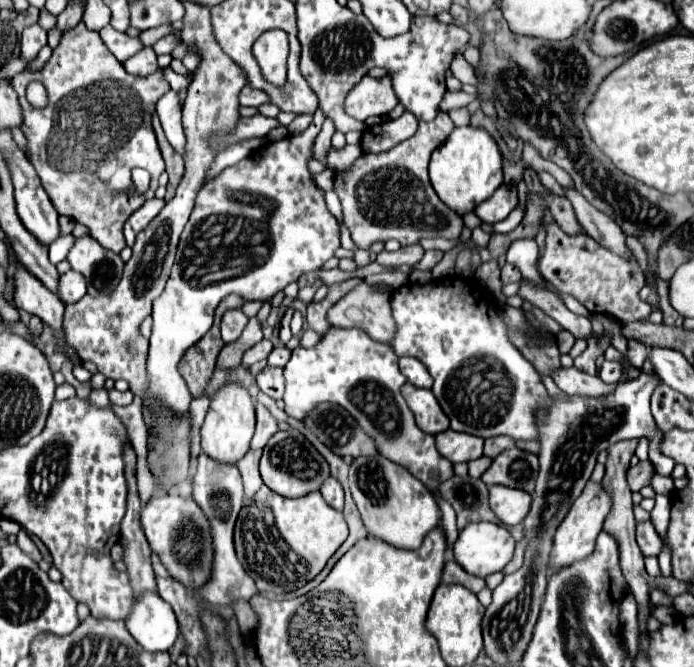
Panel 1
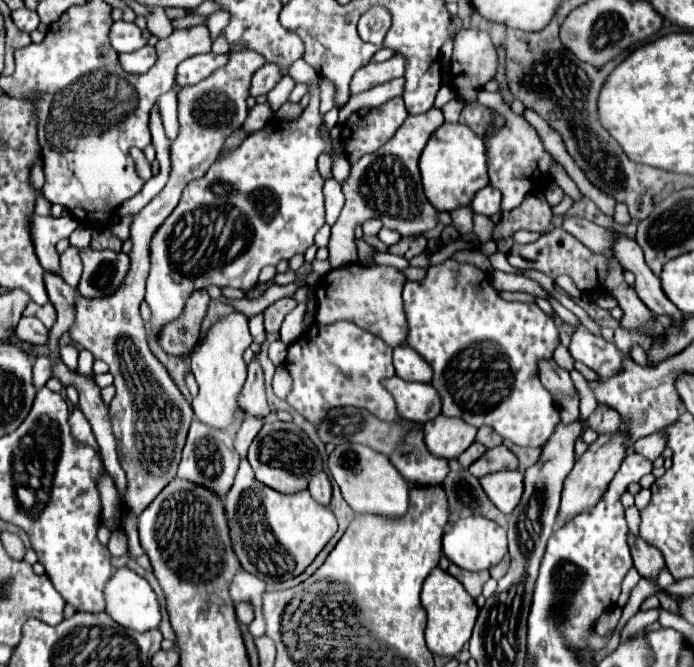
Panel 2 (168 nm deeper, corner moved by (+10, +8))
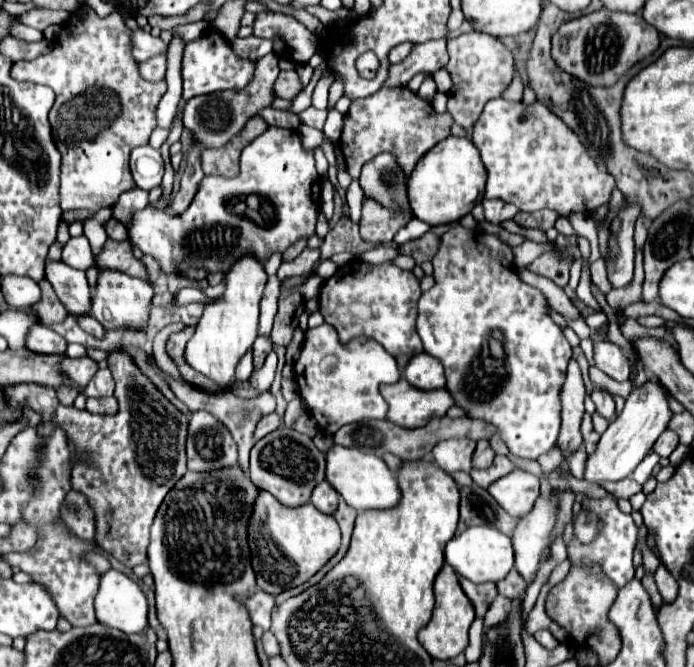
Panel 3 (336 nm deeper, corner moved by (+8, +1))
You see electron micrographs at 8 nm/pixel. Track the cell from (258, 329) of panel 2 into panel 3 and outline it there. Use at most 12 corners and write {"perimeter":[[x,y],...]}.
{"perimeter":[[268,277],[260,301],[260,335],[270,335],[280,279]]}

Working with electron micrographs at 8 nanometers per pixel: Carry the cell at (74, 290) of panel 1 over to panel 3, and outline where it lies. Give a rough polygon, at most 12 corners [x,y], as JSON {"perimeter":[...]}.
{"perimeter":[[86,235],[70,237],[62,261],[86,271],[92,265],[92,251]]}

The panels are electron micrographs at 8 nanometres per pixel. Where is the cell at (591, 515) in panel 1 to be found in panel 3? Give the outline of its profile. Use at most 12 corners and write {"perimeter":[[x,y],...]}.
{"perimeter":[[646,381],[588,457],[584,479],[620,481],[674,415],[670,391]]}

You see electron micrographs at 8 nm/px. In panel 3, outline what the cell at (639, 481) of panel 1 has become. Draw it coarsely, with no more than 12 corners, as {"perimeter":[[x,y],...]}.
{"perimeter":[[666,429],[654,443],[654,453],[670,457],[678,435]]}

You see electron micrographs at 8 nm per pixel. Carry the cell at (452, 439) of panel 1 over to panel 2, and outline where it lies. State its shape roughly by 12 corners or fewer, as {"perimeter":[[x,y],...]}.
{"perimeter":[[438,416],[424,424],[428,450],[446,460],[476,438],[464,420]]}

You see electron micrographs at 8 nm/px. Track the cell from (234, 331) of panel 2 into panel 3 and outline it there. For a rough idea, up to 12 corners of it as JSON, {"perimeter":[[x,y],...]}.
{"perimeter":[[252,253],[224,277],[186,345],[222,391],[258,335],[266,271]]}

